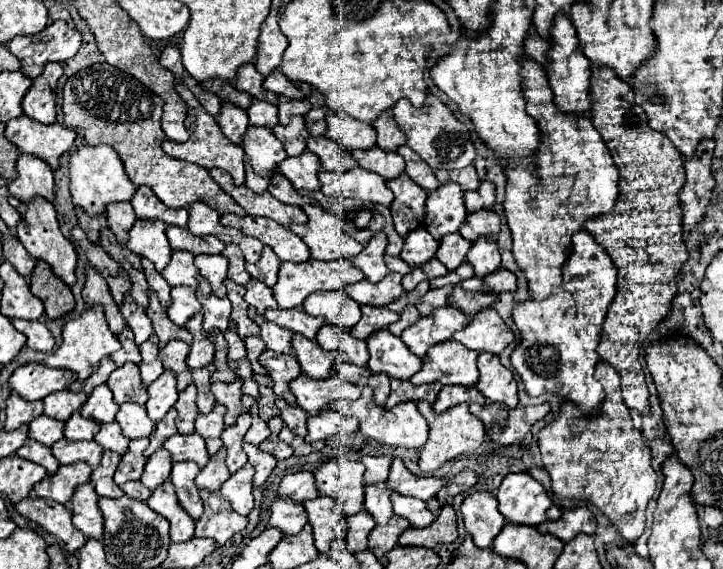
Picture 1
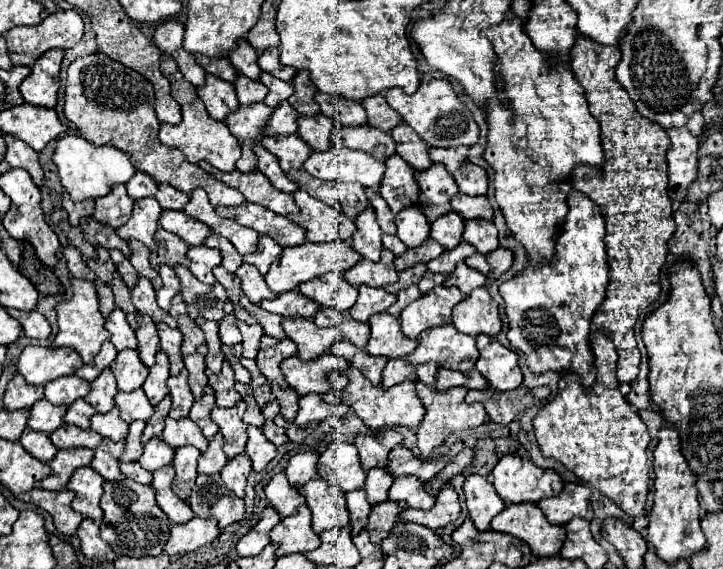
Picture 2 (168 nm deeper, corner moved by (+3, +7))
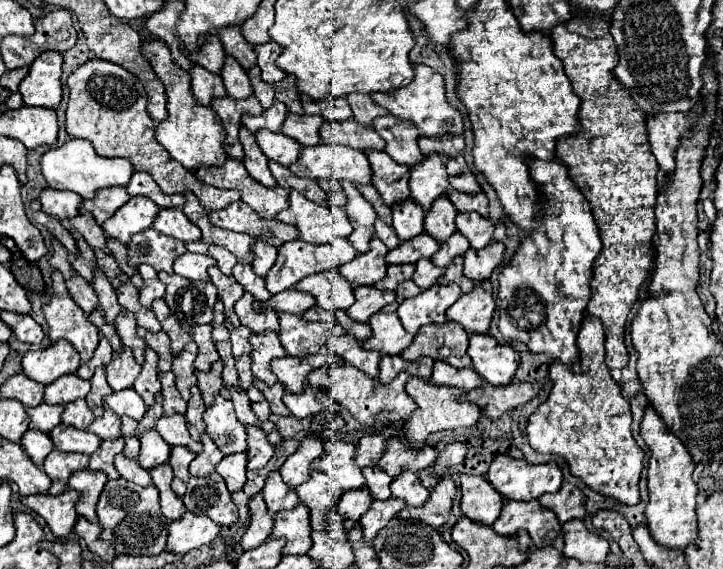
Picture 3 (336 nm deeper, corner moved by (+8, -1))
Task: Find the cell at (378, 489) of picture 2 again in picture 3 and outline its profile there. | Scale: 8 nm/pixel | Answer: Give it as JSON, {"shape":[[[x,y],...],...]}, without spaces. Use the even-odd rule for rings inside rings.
{"shape":[[[379,466],[363,468],[363,476],[367,480],[367,488],[369,488],[369,494],[371,494],[373,500],[387,500],[387,498],[391,498],[391,490],[389,490],[391,476],[385,470],[381,470]]]}

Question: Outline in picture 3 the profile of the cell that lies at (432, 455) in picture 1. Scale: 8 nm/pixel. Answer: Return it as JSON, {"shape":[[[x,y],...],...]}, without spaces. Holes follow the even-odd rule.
{"shape":[[[409,378],[405,390],[419,406],[417,412],[405,422],[405,434],[407,434],[409,442],[425,444],[427,436],[433,434],[433,432],[455,430],[455,428],[471,428],[481,416],[477,404],[471,404],[471,402],[465,400],[463,390],[449,388],[449,386],[433,386],[427,380],[417,380],[417,378]]]}

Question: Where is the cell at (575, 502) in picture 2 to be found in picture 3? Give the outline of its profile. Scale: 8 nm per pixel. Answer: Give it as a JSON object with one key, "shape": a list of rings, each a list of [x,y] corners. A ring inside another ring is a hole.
{"shape":[[[567,482],[553,496],[541,496],[539,504],[543,508],[555,512],[555,516],[561,524],[567,520],[573,520],[573,518],[577,518],[577,520],[585,518],[585,494],[577,486],[567,484]]]}

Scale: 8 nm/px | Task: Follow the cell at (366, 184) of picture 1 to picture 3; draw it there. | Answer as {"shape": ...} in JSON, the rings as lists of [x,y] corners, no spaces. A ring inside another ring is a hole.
{"shape":[[[319,144],[303,148],[295,164],[289,166],[295,176],[311,180],[349,180],[353,184],[371,184],[373,172],[361,150],[339,144]]]}

